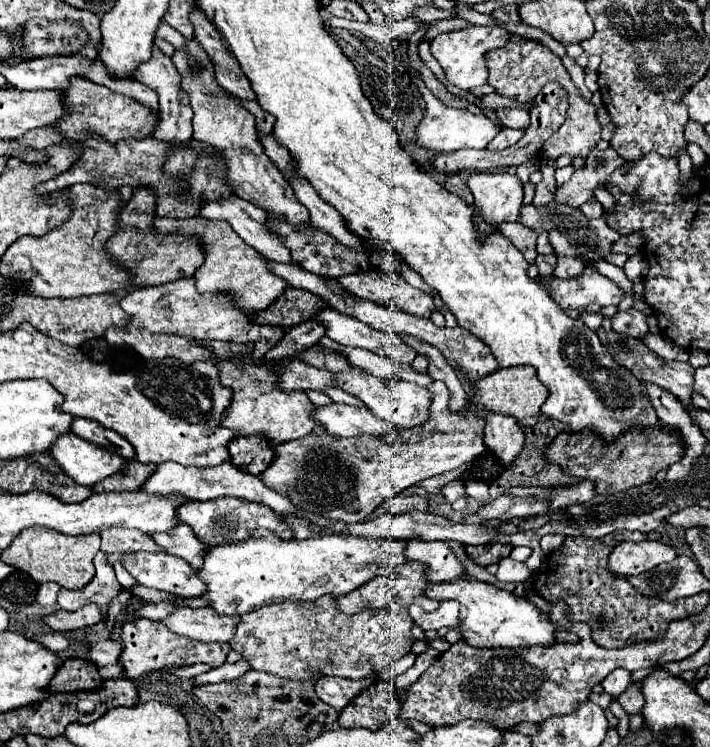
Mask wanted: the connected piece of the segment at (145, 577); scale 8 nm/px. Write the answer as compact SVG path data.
M136 552L122 558L122 566L142 584L166 590L182 598L198 598L206 592L206 584L182 558L166 552Z

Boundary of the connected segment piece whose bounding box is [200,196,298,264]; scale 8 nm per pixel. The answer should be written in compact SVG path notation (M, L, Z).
M230 196L228 200L206 204L200 214L210 220L222 218L222 220L230 222L234 232L246 244L250 244L262 256L266 256L268 260L280 262L280 264L298 264L292 260L290 250L282 244L278 234L268 230L268 226L266 226L268 214L264 210L256 208L254 204L250 204L238 196Z

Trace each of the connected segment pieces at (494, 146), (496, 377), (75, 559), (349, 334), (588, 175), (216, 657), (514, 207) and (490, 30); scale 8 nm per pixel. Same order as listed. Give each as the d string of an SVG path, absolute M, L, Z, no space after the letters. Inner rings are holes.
M502 128L500 134L490 142L490 150L502 150L512 144L516 144L524 136L524 130L512 130L512 128Z
M516 366L516 368L502 368L494 374L476 382L476 396L470 404L482 404L490 412L514 416L524 428L538 424L540 408L548 398L548 388L536 378L536 370L532 366Z
M32 526L22 530L14 542L2 552L2 562L30 574L38 584L44 582L58 582L64 588L78 590L86 586L94 578L94 564L92 558L100 550L100 536L86 534L86 536L66 536L52 528Z
M322 310L322 314L316 314L314 320L324 322L326 326L326 336L332 338L334 342L342 346L354 346L354 348L364 348L374 354L386 356L394 360L396 364L412 364L416 358L416 352L406 346L400 336L396 334L386 334L380 330L374 330L360 320L336 312L336 310Z
M614 148L592 150L586 158L586 164L578 168L568 182L554 190L554 200L566 206L582 206L592 198L594 188L604 188L604 178L612 174L618 166L624 166L626 160L620 158Z
M138 618L134 622L128 622L122 628L122 654L120 654L120 664L124 666L124 676L130 680L140 678L146 672L154 672L154 670L166 670L166 668L178 668L178 666L192 666L192 664L208 664L210 668L216 668L220 664L224 664L228 652L230 652L230 644L220 644L220 642L198 642L198 640L190 640L186 636L174 634L172 630L168 630L162 622L156 620L148 620L148 618Z
M478 172L468 178L468 188L474 194L478 216L490 226L500 222L516 222L522 208L522 182L508 172Z
M466 26L456 32L440 34L432 40L430 52L432 56L440 62L440 66L446 72L446 78L462 88L462 90L472 90L478 86L484 86L488 82L488 66L486 66L486 52L494 48L502 48L510 40L508 30L500 26Z

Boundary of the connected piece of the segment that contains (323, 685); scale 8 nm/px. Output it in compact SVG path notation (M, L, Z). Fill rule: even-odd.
M326 676L316 682L316 694L322 702L334 706L338 712L348 706L362 690L366 690L374 680L362 678L362 680L348 680L340 676Z

